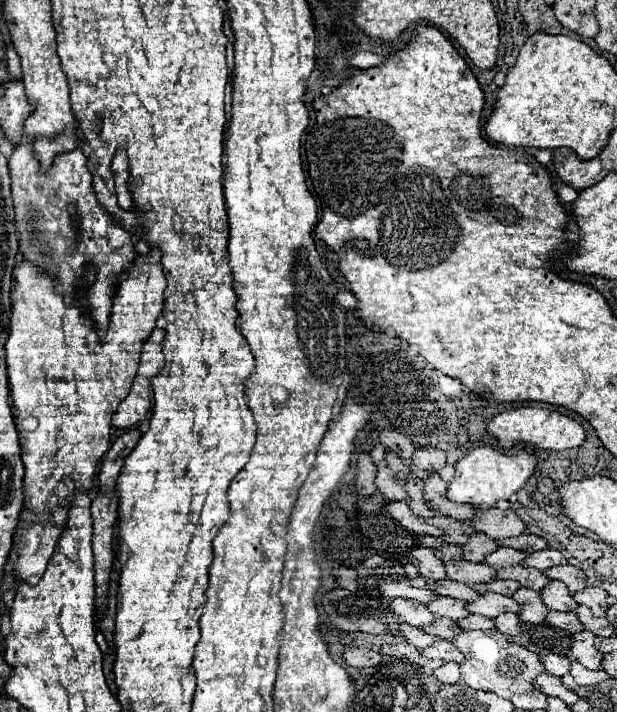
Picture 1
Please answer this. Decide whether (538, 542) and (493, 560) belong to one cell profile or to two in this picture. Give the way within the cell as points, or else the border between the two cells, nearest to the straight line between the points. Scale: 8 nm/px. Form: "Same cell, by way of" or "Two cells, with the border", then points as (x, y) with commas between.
Two cells, with the border (501, 547), (516, 548), (516, 550), (524, 550), (524, 552), (529, 553)

